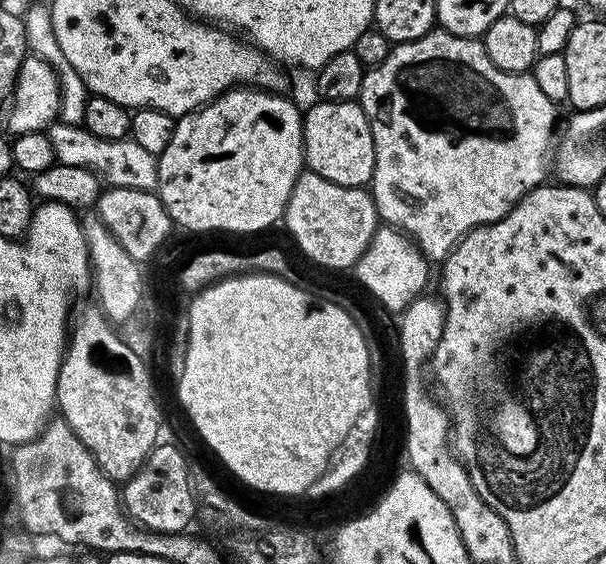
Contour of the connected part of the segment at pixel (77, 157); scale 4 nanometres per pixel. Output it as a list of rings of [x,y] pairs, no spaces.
[[[61,121],[54,122],[47,129],[46,134],[52,144],[54,158],[59,164],[91,169],[113,188],[148,190],[150,192],[157,190],[157,156],[144,149],[133,138],[100,139],[99,136],[94,136],[87,131],[85,126],[68,125]]]

